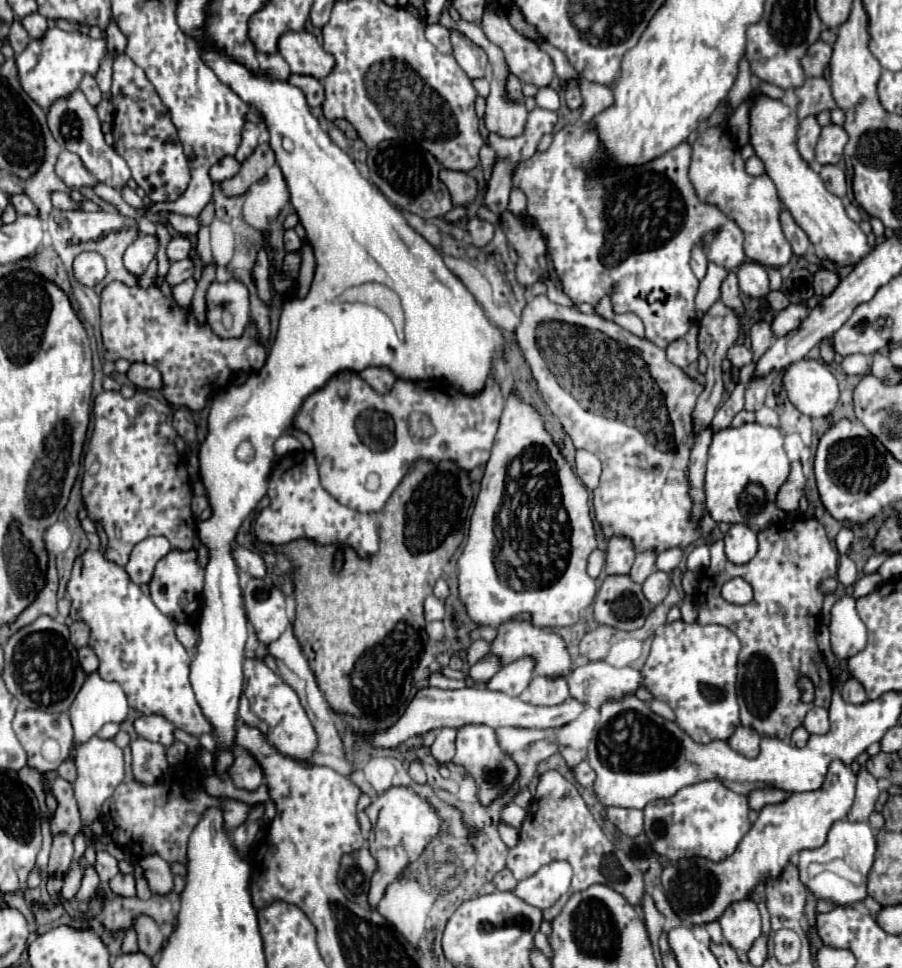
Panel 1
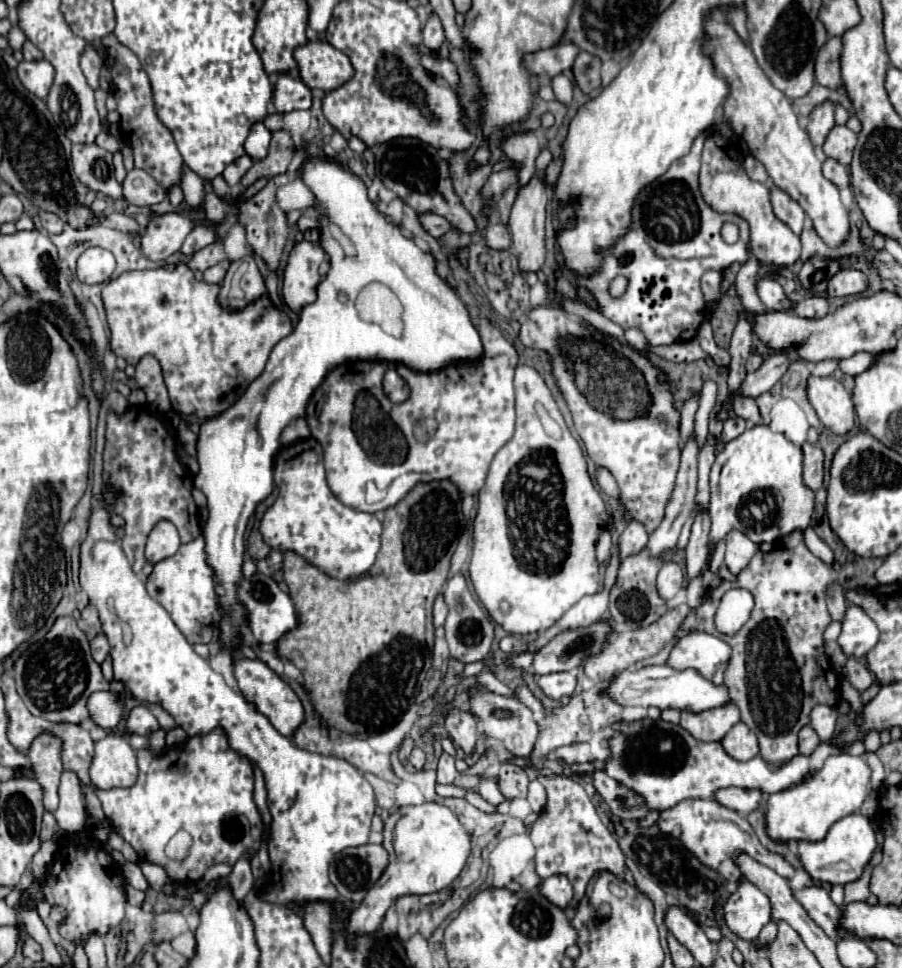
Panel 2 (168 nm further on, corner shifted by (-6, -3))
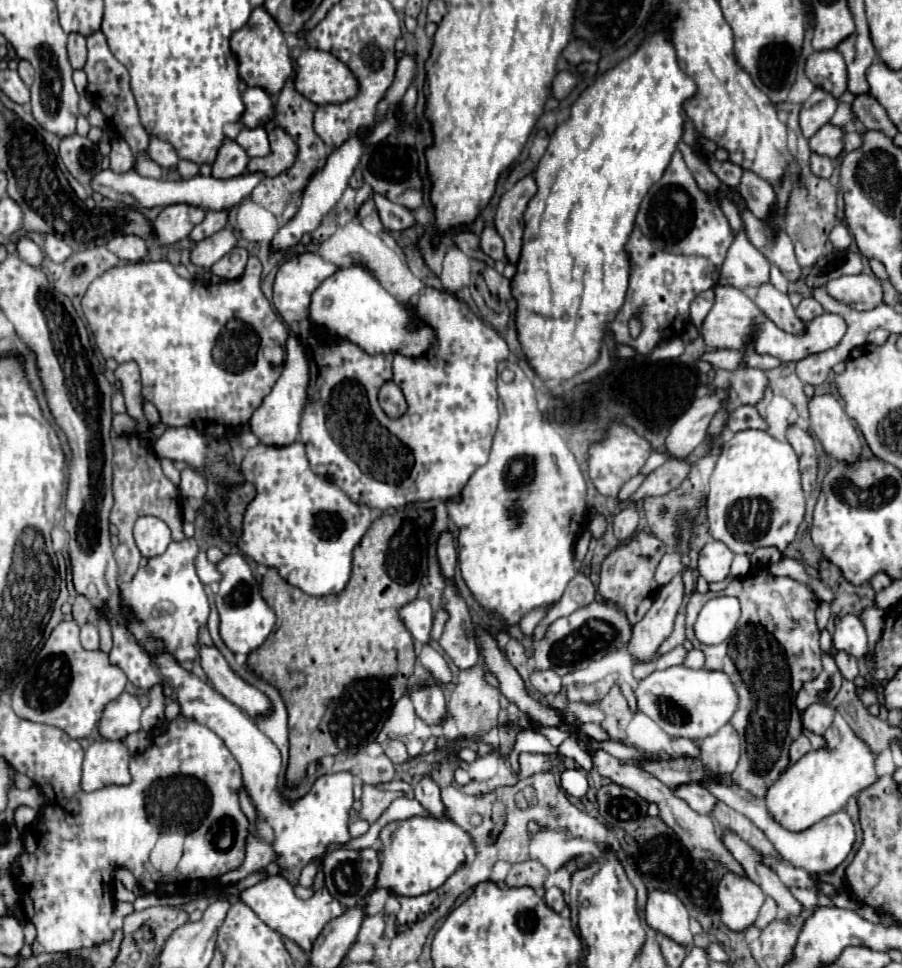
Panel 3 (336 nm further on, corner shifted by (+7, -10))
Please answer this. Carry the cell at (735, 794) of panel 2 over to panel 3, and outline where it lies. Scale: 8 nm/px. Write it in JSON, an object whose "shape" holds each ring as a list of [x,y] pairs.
{"shape":[[[684,783],[680,787],[676,787],[672,791],[676,797],[680,797],[682,801],[686,801],[696,813],[710,813],[714,803],[716,803],[716,797],[710,795],[704,787],[696,785],[696,783]]]}

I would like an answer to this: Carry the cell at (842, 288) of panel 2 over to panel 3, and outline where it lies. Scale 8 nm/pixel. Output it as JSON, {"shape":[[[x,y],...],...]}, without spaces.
{"shape":[[[846,275],[828,281],[828,295],[858,311],[878,307],[882,303],[882,287],[876,277],[870,275]]]}

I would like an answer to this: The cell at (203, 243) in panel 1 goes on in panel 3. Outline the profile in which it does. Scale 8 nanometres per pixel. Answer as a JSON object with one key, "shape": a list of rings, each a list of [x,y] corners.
{"shape":[[[150,135],[148,155],[150,155],[158,165],[162,165],[162,167],[166,167],[166,169],[176,167],[176,163],[178,163],[178,153],[176,153],[176,149],[174,149],[168,141],[162,141],[162,139],[154,137],[154,135]]]}

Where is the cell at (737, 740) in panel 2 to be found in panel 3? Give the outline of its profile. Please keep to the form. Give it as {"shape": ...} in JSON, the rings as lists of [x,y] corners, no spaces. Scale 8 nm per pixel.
{"shape":[[[728,723],[720,727],[714,735],[700,741],[700,761],[722,775],[730,775],[736,769],[740,757],[740,741],[734,727]]]}

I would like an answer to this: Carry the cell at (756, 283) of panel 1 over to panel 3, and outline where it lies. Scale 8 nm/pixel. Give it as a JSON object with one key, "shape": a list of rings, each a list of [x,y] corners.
{"shape":[[[764,283],[756,289],[754,303],[760,307],[760,311],[772,319],[782,331],[788,331],[792,335],[806,333],[806,323],[798,319],[790,299],[786,293],[780,293],[774,285]]]}

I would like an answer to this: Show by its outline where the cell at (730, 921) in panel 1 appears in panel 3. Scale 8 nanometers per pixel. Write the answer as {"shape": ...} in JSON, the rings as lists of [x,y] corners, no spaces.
{"shape":[[[726,871],[718,883],[718,899],[724,923],[732,931],[744,931],[756,921],[766,895],[748,877]]]}

